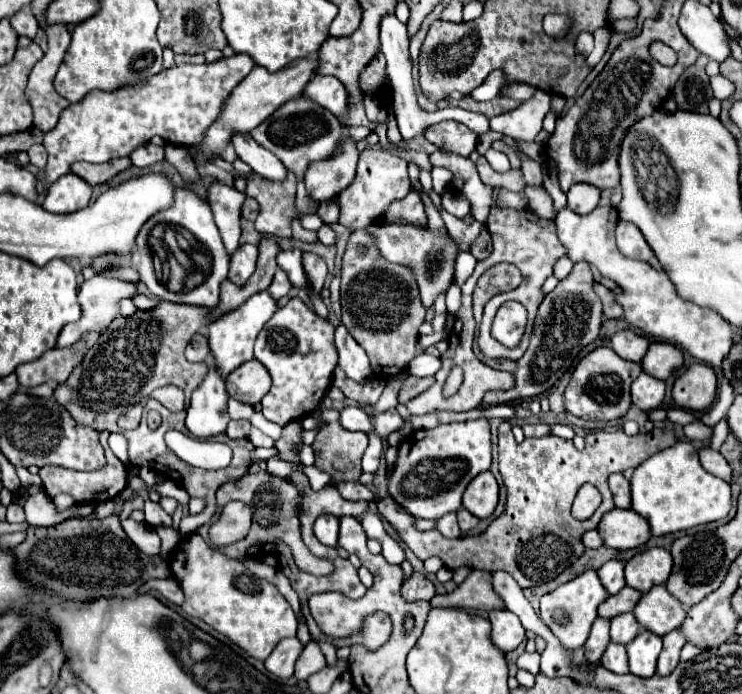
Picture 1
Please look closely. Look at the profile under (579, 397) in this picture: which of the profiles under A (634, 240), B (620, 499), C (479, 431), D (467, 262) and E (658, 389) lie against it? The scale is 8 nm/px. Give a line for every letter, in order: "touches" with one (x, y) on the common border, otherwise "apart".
A: apart
B: apart
C: apart
D: apart
E: touches (630, 388)

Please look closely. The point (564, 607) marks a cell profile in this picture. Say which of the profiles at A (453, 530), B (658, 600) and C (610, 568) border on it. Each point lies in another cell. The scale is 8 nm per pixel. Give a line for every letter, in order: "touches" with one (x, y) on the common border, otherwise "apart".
A: apart
B: apart
C: touches (601, 582)

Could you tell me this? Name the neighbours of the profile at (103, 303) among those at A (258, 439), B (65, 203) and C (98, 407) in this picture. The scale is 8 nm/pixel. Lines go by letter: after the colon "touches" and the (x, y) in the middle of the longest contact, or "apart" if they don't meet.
A: apart
B: apart
C: touches (111, 322)

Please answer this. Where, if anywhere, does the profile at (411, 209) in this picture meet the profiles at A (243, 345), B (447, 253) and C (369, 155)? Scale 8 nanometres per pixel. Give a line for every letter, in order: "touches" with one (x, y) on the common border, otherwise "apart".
A: apart
B: touches (407, 222)
C: touches (396, 200)

